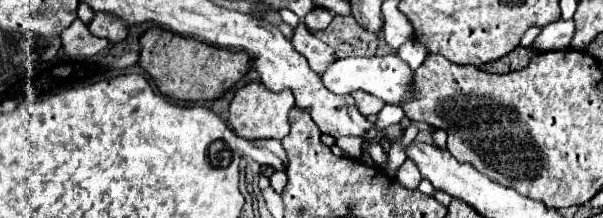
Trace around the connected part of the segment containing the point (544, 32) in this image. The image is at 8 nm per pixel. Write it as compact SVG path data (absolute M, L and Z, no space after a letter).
M573 19L569 21L555 21L547 27L541 29L537 35L535 43L531 43L531 49L543 53L543 51L557 51L557 49L567 49L571 43L571 37L575 33L575 23Z

